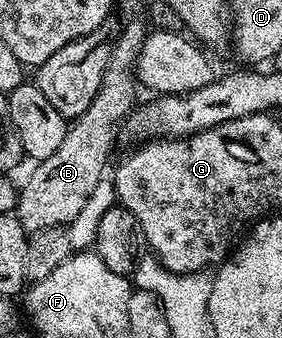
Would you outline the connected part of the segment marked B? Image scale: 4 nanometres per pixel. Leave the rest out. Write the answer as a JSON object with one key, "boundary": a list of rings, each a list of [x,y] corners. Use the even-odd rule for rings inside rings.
{"boundary":[[[130,18],[126,23],[124,21],[121,23],[118,37],[114,39],[110,48],[110,59],[108,60],[108,68],[104,72],[104,80],[100,84],[92,104],[88,104],[86,111],[69,123],[64,144],[60,144],[60,148],[56,148],[56,152],[52,152],[52,156],[37,163],[33,167],[35,170],[27,176],[26,183],[21,183],[16,216],[28,232],[53,226],[65,227],[72,220],[76,220],[78,213],[84,209],[88,196],[92,196],[96,184],[103,181],[105,174],[102,173],[106,170],[106,161],[110,158],[110,152],[114,148],[114,137],[118,134],[118,122],[125,123],[136,106],[136,101],[134,102],[136,63],[147,33],[148,26],[145,26],[138,18]]]}

